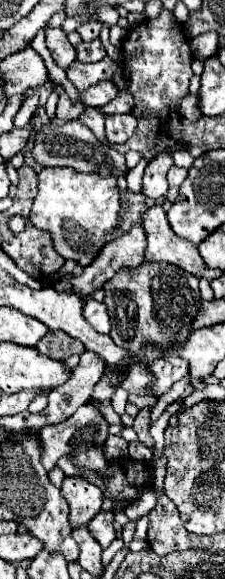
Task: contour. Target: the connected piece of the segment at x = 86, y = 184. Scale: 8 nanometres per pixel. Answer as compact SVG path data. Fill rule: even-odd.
M44 168L38 174L38 194L30 210L30 222L38 230L52 234L54 250L62 258L74 260L84 268L104 248L104 236L114 232L118 210L120 200L114 178L82 174L70 168Z

